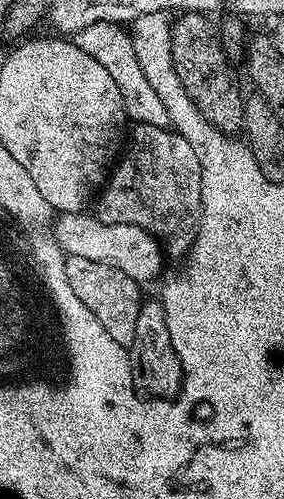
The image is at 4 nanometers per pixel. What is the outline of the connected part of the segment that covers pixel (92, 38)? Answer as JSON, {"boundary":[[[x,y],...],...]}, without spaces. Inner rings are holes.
{"boundary":[[[117,22],[88,24],[88,28],[77,34],[76,41],[80,49],[88,52],[88,56],[92,56],[92,60],[104,64],[108,76],[116,80],[116,88],[120,88],[126,116],[131,123],[137,124],[143,120],[158,120],[163,117],[164,103],[156,96],[152,84],[148,84],[144,68],[140,68],[140,60],[136,60],[136,48],[132,48],[130,31],[125,25]]]}

